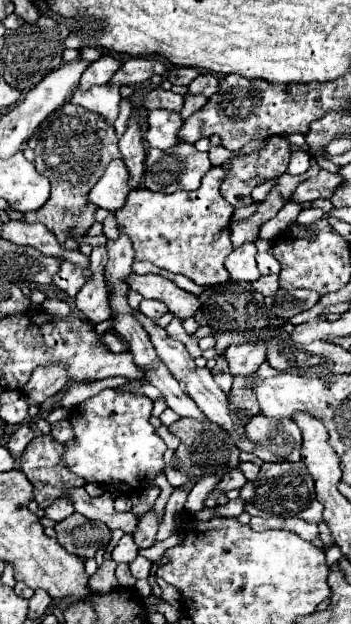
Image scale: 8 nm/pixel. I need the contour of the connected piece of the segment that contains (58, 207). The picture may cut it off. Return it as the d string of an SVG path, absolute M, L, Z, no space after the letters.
M70 102L52 112L40 124L36 138L36 170L50 180L52 194L42 208L26 212L22 222L42 222L50 232L54 232L58 242L64 244L66 238L84 236L86 230L94 224L96 206L88 202L86 194L90 192L90 186L94 186L94 182L102 176L106 162L118 158L120 154L118 150L98 150L98 114L92 114L90 110Z

